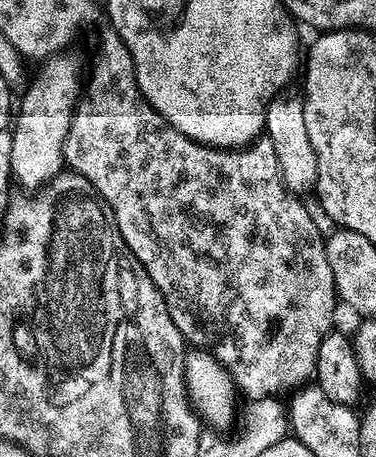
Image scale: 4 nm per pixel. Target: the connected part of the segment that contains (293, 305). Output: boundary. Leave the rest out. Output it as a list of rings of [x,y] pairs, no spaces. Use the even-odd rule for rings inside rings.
[[[108,30],[108,33],[100,40],[100,53],[96,56],[96,61],[92,64],[92,77],[87,77],[86,91],[83,93],[82,99],[79,101],[76,115],[72,118],[72,125],[66,134],[66,142],[64,143],[64,162],[69,169],[75,170],[81,176],[86,177],[96,191],[104,197],[107,207],[116,215],[116,225],[122,234],[122,238],[130,246],[130,250],[138,258],[138,262],[142,262],[144,269],[150,274],[150,278],[154,282],[154,286],[158,286],[158,290],[162,294],[162,298],[166,302],[166,306],[170,310],[170,318],[174,318],[174,326],[178,326],[178,330],[182,333],[185,341],[189,345],[195,346],[200,350],[210,350],[212,355],[225,365],[232,374],[237,387],[252,400],[261,399],[264,396],[283,397],[283,392],[287,394],[295,393],[297,390],[305,387],[316,375],[316,363],[318,362],[318,346],[322,342],[322,338],[326,338],[328,333],[333,331],[334,324],[332,319],[336,316],[336,304],[338,305],[338,297],[336,295],[336,287],[334,286],[334,274],[330,270],[330,262],[326,258],[326,250],[324,249],[325,237],[316,233],[316,224],[312,221],[312,216],[308,213],[308,208],[303,204],[301,197],[295,192],[288,191],[288,187],[284,184],[284,179],[280,173],[278,166],[278,154],[274,154],[274,142],[266,134],[261,135],[251,146],[245,147],[243,150],[229,150],[226,148],[210,148],[206,144],[200,144],[197,140],[191,140],[186,134],[182,134],[170,122],[166,122],[166,118],[162,118],[162,114],[158,114],[152,109],[147,97],[140,92],[140,88],[136,84],[136,71],[134,70],[134,58],[130,54],[130,50],[126,46],[126,42],[122,42],[122,38],[114,30]],[[148,208],[152,208],[152,212],[156,212],[156,216],[164,216],[164,220],[156,220],[156,228],[152,228],[152,232],[148,232],[148,228],[140,228],[140,220],[144,220],[144,212],[148,212]]]

